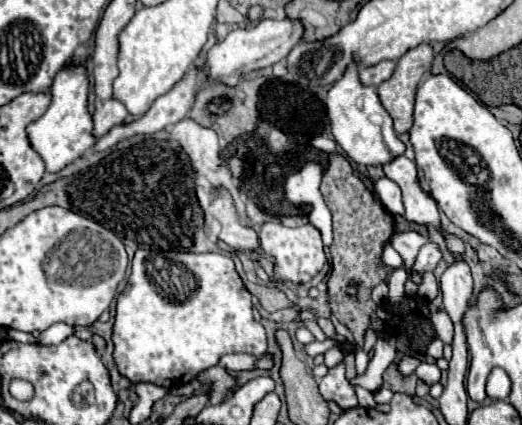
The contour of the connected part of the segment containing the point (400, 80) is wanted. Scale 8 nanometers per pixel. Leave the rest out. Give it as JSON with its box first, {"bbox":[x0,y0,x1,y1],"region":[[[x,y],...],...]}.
{"bbox":[377,43,433,133],"region":[[[429,43],[411,49],[397,61],[397,69],[389,81],[377,87],[381,105],[387,109],[395,123],[395,131],[407,133],[413,125],[413,103],[415,91],[421,83],[421,77],[433,63],[433,47]]]}

